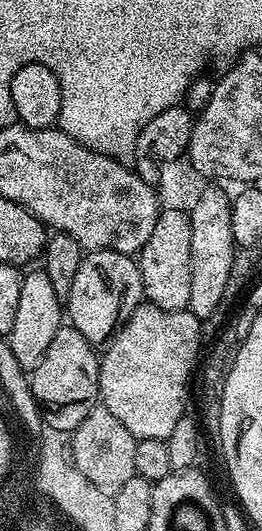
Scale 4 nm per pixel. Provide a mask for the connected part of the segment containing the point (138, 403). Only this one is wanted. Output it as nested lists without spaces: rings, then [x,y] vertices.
[[[141,304],[107,343],[100,360],[99,401],[137,440],[167,440],[174,424],[185,417],[188,381],[202,354],[200,326],[201,319],[188,309],[166,312]]]

